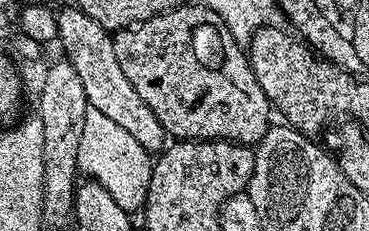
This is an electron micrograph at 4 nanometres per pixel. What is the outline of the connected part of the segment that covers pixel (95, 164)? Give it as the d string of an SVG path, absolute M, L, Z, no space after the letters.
M92 106L87 107L85 112L85 126L81 135L80 148L77 150L76 164L80 175L86 176L92 182L99 182L101 188L105 188L109 192L109 196L113 196L113 200L117 200L117 204L121 204L123 210L138 211L146 202L153 165L152 155L141 144L137 144L137 140L133 140L133 136L129 136L129 132L125 132L125 128L121 128L121 124L109 120L109 116L97 112L97 108Z

